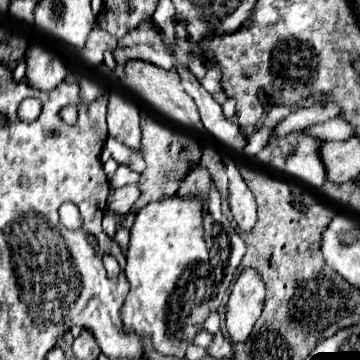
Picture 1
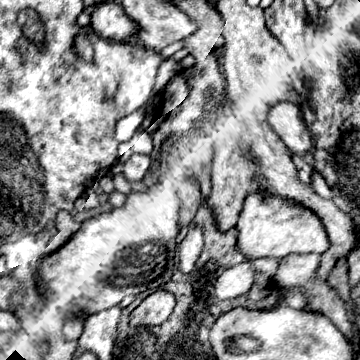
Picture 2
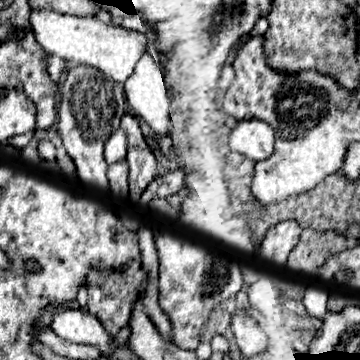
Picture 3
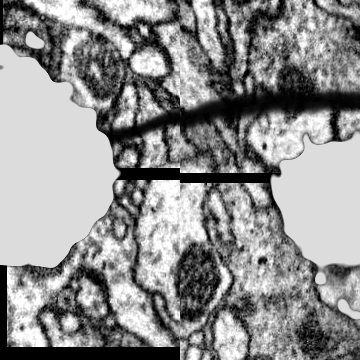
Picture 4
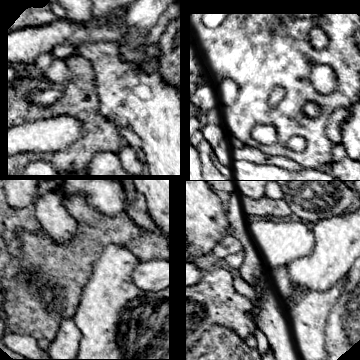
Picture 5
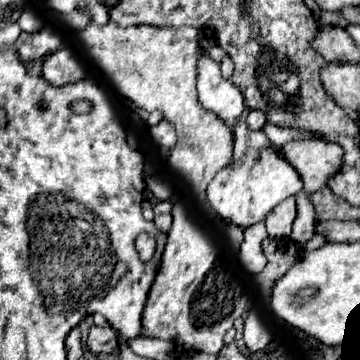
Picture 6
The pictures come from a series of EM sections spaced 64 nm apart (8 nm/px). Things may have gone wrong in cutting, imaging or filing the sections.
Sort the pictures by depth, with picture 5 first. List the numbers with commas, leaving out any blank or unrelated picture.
5, 3, 4, 1, 6, 2

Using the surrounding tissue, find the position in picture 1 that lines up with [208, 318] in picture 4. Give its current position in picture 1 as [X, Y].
[221, 296]

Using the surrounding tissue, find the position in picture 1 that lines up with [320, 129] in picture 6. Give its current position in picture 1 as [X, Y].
[338, 124]

